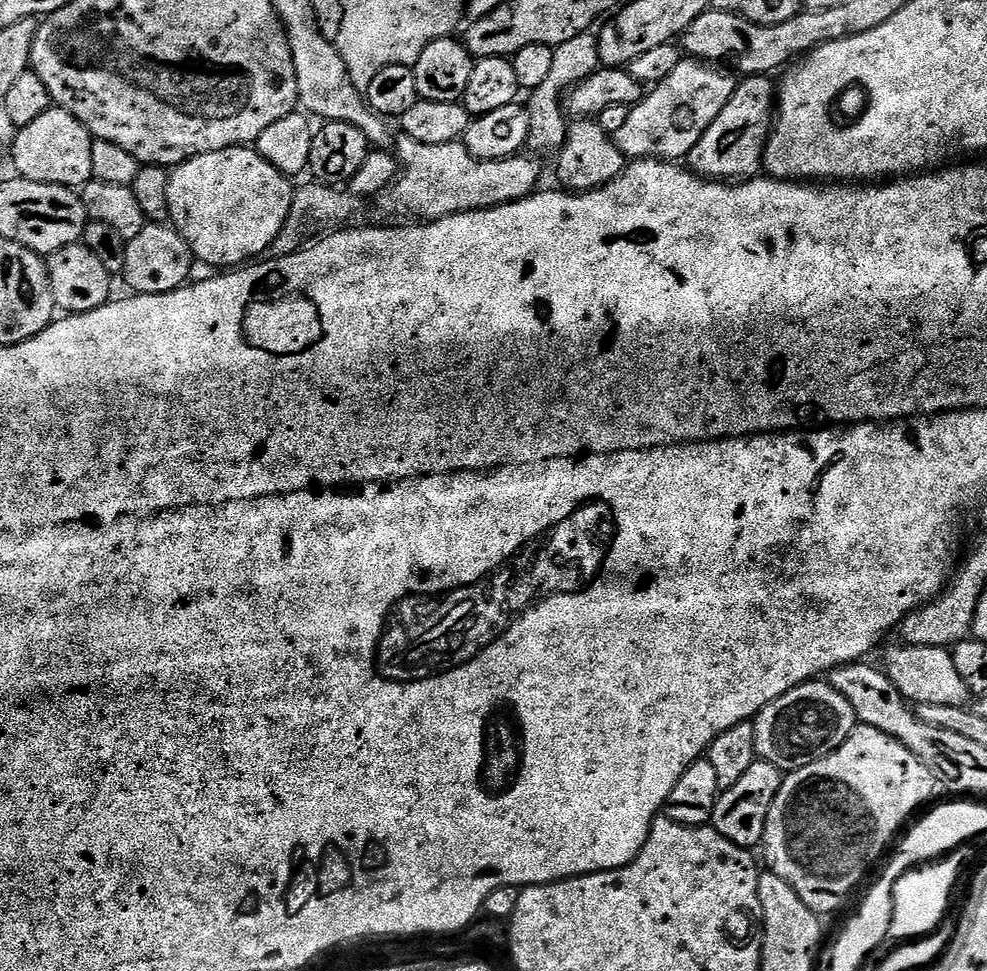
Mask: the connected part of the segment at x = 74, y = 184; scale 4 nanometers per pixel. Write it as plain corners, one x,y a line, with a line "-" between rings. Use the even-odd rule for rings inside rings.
51,107
30,126
19,129
16,141
10,146
15,175
21,180
53,184
63,188
79,190
92,181
94,166
90,162
92,135
64,108

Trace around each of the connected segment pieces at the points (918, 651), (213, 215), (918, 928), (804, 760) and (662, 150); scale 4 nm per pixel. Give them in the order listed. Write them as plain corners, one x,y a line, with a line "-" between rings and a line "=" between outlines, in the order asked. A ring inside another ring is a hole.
903,642
897,643
897,648
892,648
884,656
883,671
888,673
890,682
898,686
898,690
904,695
909,705
926,704
928,706
965,706
969,703
970,693
966,682
954,670
954,658
951,651
946,648
935,648
934,646
914,646
=
241,146
198,154
171,169
168,195
170,224
188,243
193,257
199,263
201,260
202,263
209,264
212,270
232,270
263,257
274,238
282,234
286,218
290,214
293,191
293,181
274,170
266,158
256,153
255,147
=
962,850
953,851
934,863
920,866
906,872
893,885
892,918
889,937
891,939
914,940
933,933
942,923
942,918
948,906
952,888
956,882
958,872
966,856
-
918,936
918,937
916,937
-
916,937
916,938
914,938
=
817,678
799,684
770,702
754,717
754,723
757,757
787,774
802,766
810,766
838,750
838,746
842,746
842,742
850,738
858,721
854,706
850,706
850,702
846,702
846,698
838,694
838,690
=
681,59
680,64
674,66
670,78
655,85
644,99
629,107
628,117
622,130
614,133
616,145
624,151
625,157
632,160
651,158
673,162
683,161
690,154
690,150
694,150
694,146
700,141
702,134
706,134
710,122
714,122
714,118
718,118
718,114
722,114
722,108
734,94
737,83
737,77
731,71
721,70
702,60

